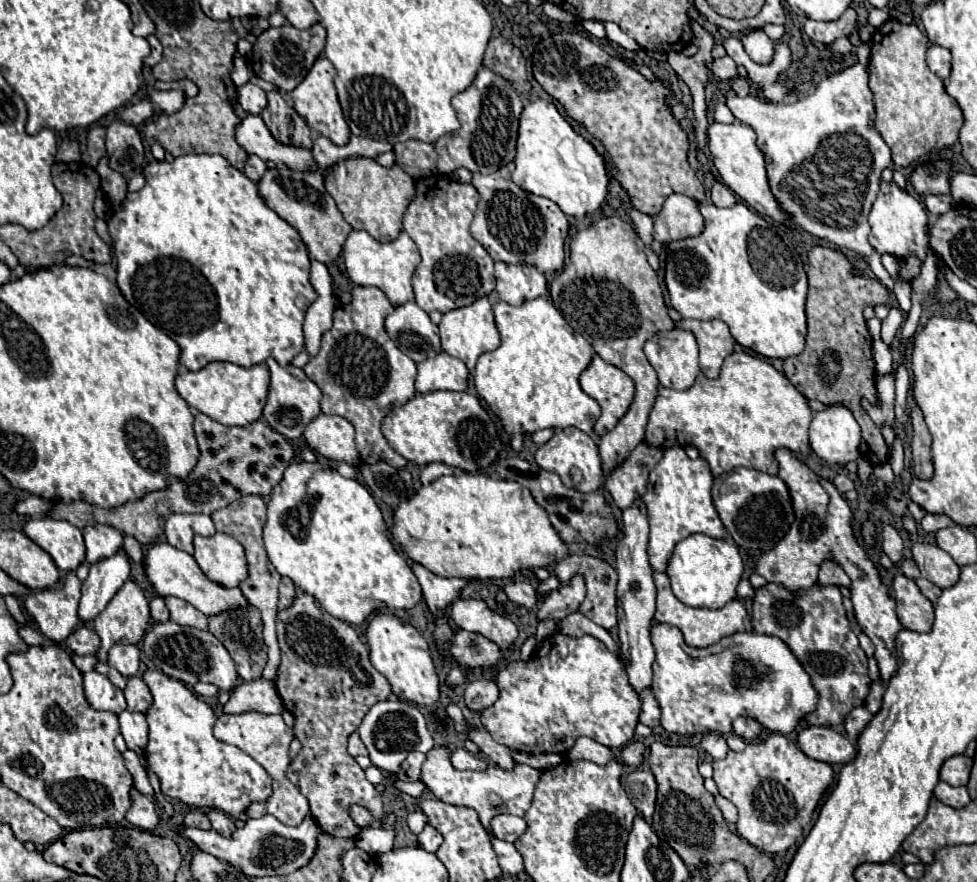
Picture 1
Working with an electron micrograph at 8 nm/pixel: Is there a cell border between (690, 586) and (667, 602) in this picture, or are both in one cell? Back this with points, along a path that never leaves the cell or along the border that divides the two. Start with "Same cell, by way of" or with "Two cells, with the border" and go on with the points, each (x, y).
Two cells, with the border (665, 572), (675, 597), (689, 607), (720, 609), (731, 599), (737, 598)

